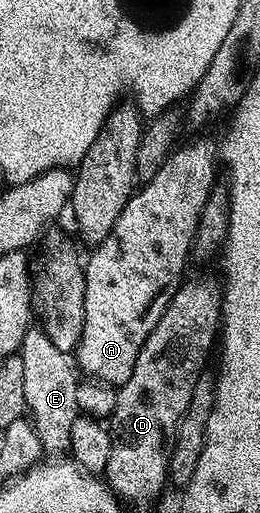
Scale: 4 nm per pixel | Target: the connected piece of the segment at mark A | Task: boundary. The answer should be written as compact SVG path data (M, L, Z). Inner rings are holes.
M215 141L196 142L181 150L173 149L156 175L143 183L129 198L106 240L102 240L91 251L92 255L86 258L83 263L86 316L80 342L74 351L75 365L83 373L85 370L88 376L115 388L130 380L130 372L134 372L134 360L138 360L138 352L142 344L146 344L146 336L150 336L150 332L154 332L154 324L162 320L162 312L166 312L174 292L185 277L184 261L189 261L202 208L211 195L212 186L218 181L216 166L218 146Z

